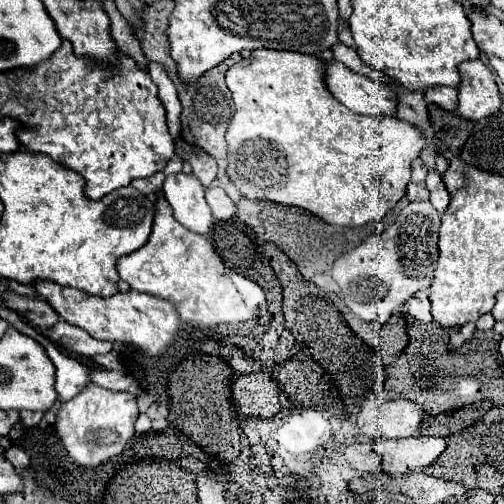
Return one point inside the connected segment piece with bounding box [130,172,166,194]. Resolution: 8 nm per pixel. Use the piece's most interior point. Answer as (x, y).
(150, 185)

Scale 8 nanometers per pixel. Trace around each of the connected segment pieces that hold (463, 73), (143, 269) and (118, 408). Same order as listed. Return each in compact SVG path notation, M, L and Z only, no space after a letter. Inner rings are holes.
M480 58L460 64L458 114L468 120L492 116L500 108L500 92L492 70Z
M158 192L150 240L134 254L122 256L118 260L118 274L130 284L132 290L148 292L174 302L184 322L196 322L200 326L218 326L230 322L230 314L234 314L234 308L242 304L242 296L232 284L228 270L214 252L210 240L180 226L180 222L176 222L172 216L172 208L168 206L168 200L162 192ZM182 280L192 283L185 286Z
M88 384L78 396L64 402L56 414L56 432L64 442L68 454L86 468L96 468L118 456L134 436L134 422L138 418L136 396L128 392L112 392L96 384Z

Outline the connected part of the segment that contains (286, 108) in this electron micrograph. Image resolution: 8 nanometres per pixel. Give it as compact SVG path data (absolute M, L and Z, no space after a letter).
M254 50L250 58L240 60L238 64L234 64L228 74L226 74L226 84L228 90L232 92L234 98L234 106L236 106L236 114L228 126L226 132L226 140L230 146L230 154L228 154L228 174L230 180L236 184L236 188L240 190L242 196L252 198L252 200L272 200L272 202L280 202L280 204L290 204L290 206L300 206L310 210L312 214L320 216L322 220L326 220L328 224L336 224L336 226L362 226L368 222L381 220L388 210L392 210L396 206L396 202L404 196L406 186L410 182L410 174L412 174L412 160L416 160L422 152L422 148L426 146L434 146L437 155L437 170L444 173L449 166L449 162L440 154L440 138L436 136L426 136L422 130L414 128L412 124L394 118L394 116L384 116L384 118L368 118L368 116L360 116L348 108L342 106L342 102L338 102L330 90L326 88L324 82L324 62L316 56L310 54L300 54L300 52L280 52L280 50Z

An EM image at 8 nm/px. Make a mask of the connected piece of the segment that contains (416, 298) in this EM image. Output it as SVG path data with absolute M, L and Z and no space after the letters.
M416 292L410 300L408 300L408 312L420 320L420 322L432 322L432 314L430 314L430 300L426 296L426 292Z

